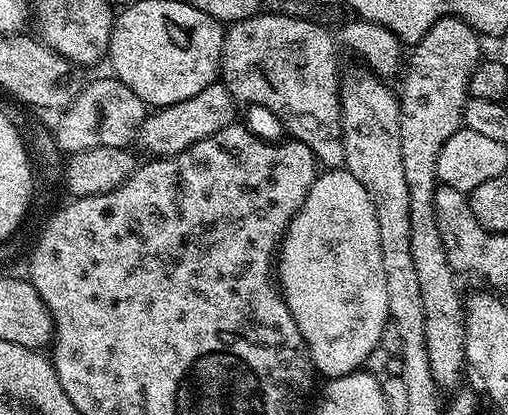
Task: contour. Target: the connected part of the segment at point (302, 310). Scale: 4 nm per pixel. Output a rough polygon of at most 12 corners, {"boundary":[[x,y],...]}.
{"boundary":[[317,175],[274,275],[313,369],[361,371],[390,321],[374,202]]}

